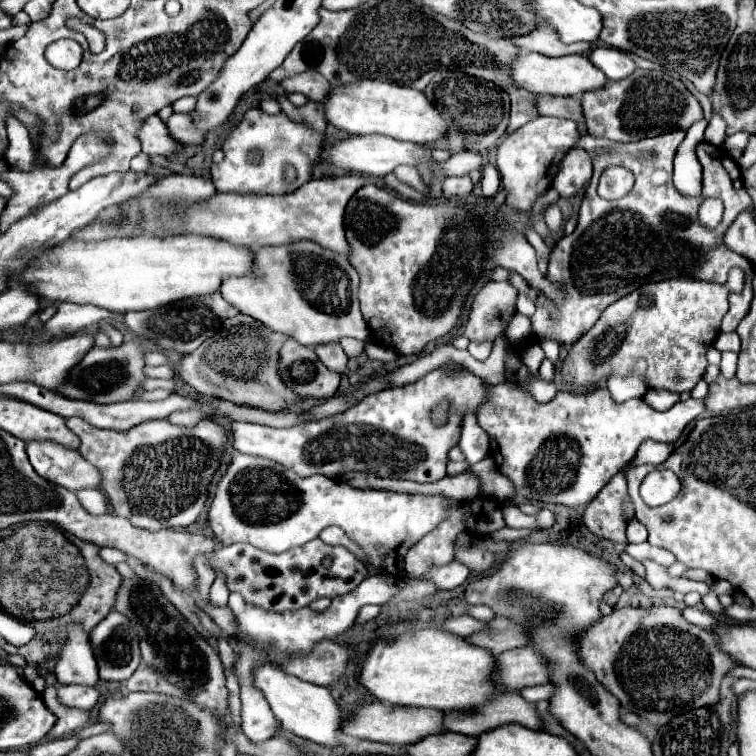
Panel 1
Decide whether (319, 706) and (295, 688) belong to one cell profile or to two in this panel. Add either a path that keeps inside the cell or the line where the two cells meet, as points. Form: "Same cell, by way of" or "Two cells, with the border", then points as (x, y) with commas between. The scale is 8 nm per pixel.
Same cell, by way of (310, 693)

